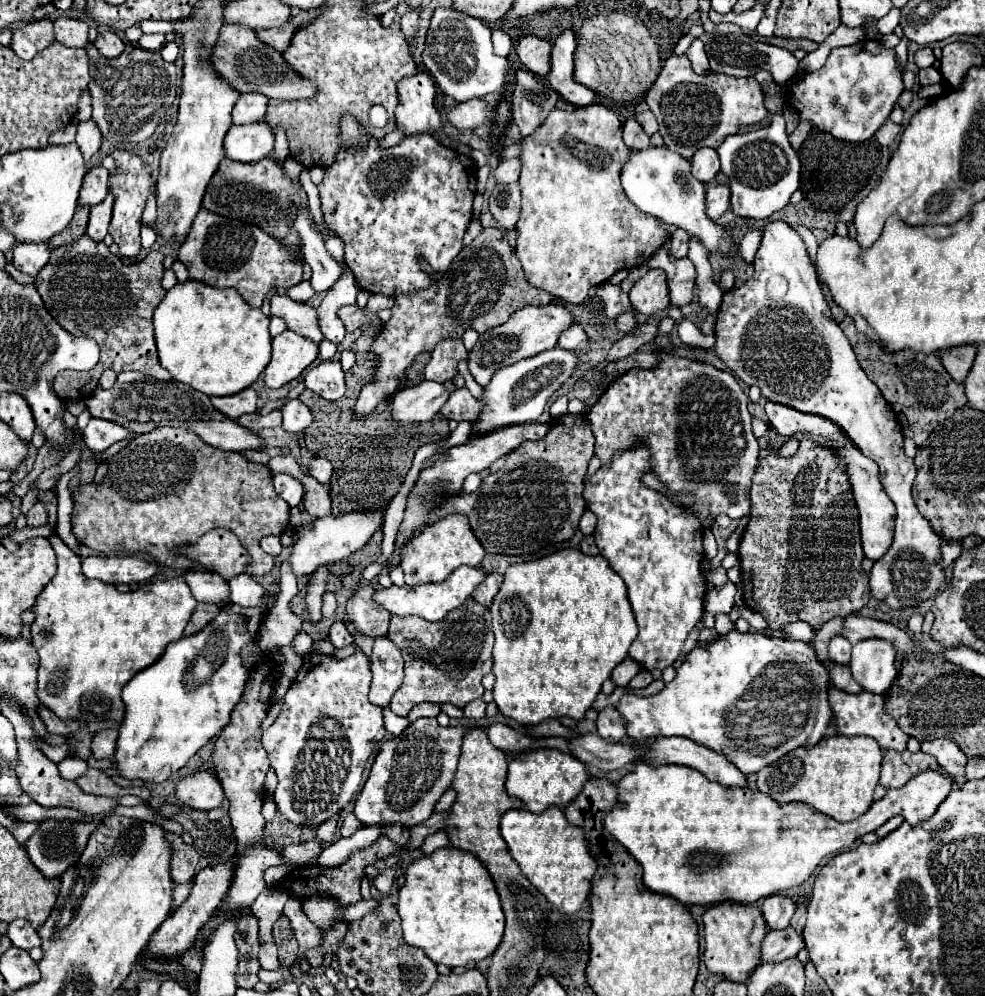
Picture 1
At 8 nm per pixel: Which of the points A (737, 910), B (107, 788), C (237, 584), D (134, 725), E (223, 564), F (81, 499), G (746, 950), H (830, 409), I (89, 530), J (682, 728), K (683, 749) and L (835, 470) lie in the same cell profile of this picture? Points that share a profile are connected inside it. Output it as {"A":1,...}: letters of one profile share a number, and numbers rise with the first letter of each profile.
{"A":1,"B":2,"C":3,"D":4,"E":5,"F":6,"G":1,"H":7,"I":6,"J":8,"K":9,"L":10}

